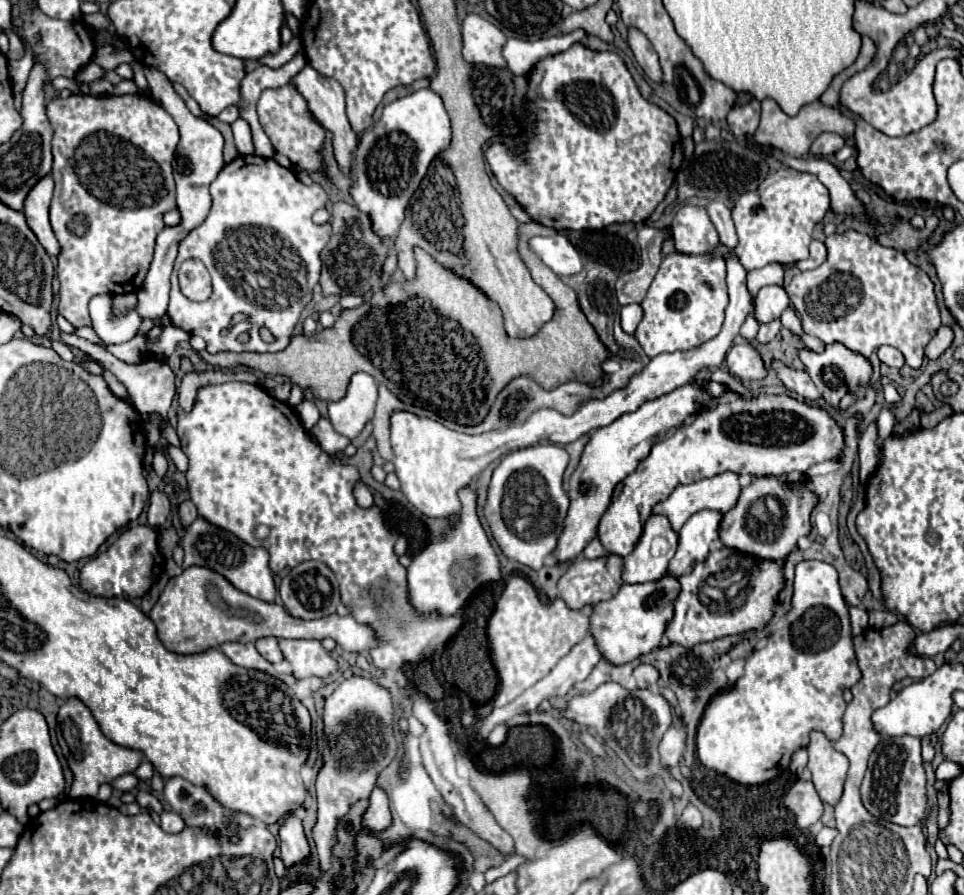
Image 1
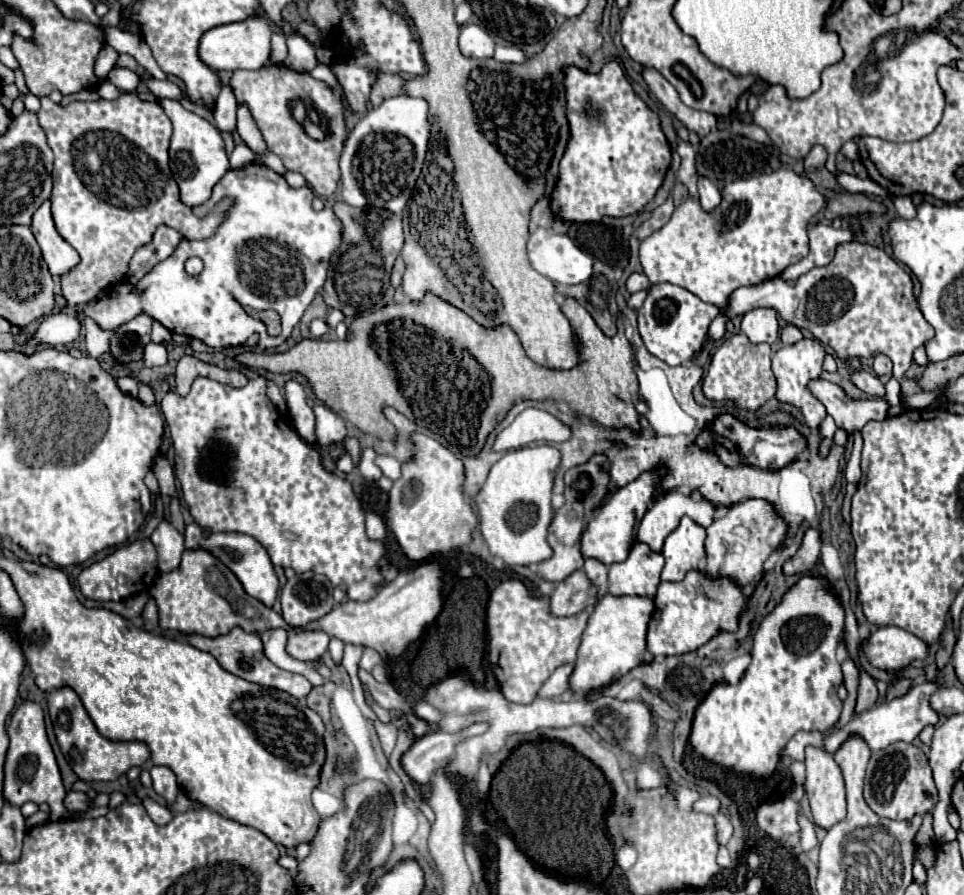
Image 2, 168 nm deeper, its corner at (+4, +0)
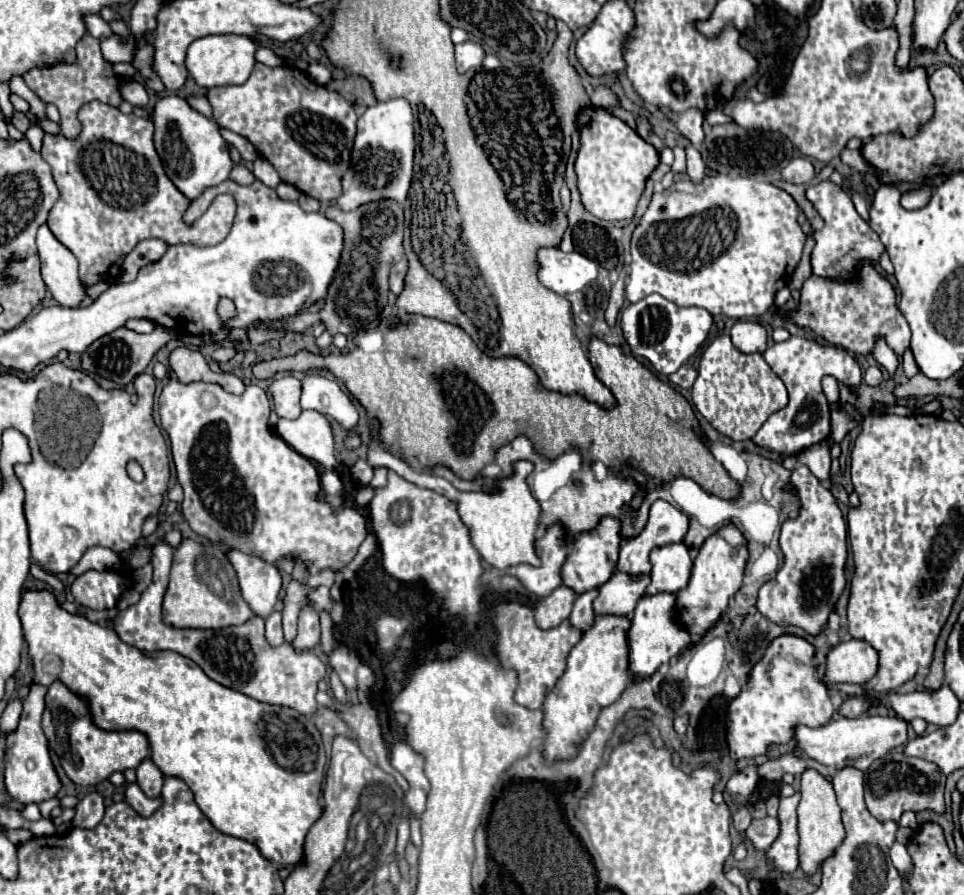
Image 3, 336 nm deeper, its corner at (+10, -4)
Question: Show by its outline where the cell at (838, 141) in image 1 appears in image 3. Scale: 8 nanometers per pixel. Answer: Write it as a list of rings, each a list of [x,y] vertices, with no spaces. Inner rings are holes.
[[[796,157],[782,169],[782,177],[788,183],[808,183],[814,175],[814,165],[806,157]]]

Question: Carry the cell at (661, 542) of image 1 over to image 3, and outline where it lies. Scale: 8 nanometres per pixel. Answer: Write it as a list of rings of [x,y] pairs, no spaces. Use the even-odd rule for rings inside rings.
[[[614,571],[610,581],[606,581],[594,599],[596,613],[612,613],[630,617],[634,613],[636,603],[646,595],[646,587],[650,583],[650,575],[628,575],[624,571]]]

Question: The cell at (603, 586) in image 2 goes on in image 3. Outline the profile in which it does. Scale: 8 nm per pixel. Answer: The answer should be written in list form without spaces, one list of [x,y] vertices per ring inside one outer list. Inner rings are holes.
[[[590,589],[590,591],[582,593],[582,595],[578,595],[578,599],[574,603],[574,609],[570,613],[570,621],[580,631],[586,631],[594,623],[596,613],[592,609],[592,601],[596,599],[596,595],[598,595],[598,589]]]

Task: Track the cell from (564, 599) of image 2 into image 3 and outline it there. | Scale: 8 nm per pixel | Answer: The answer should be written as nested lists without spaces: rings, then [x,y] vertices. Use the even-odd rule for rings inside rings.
[[[566,585],[556,587],[548,597],[540,599],[538,605],[534,607],[536,625],[540,629],[558,627],[564,619],[570,617],[574,599],[576,599],[576,593],[570,587],[566,587]]]

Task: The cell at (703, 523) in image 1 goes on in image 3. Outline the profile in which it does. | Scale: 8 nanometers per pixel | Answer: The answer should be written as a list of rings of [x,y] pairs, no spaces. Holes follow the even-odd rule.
[[[682,541],[652,549],[650,561],[652,561],[652,571],[650,571],[652,581],[646,593],[650,595],[660,591],[676,593],[684,589],[686,583],[690,581],[692,557],[690,557],[690,547],[686,547]]]

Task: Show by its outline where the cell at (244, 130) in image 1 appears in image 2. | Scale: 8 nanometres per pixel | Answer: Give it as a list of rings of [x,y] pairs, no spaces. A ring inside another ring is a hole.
[[[236,145],[236,149],[232,151],[230,155],[230,165],[232,169],[240,169],[240,167],[246,167],[248,163],[254,161],[254,153],[248,151],[246,145]]]

